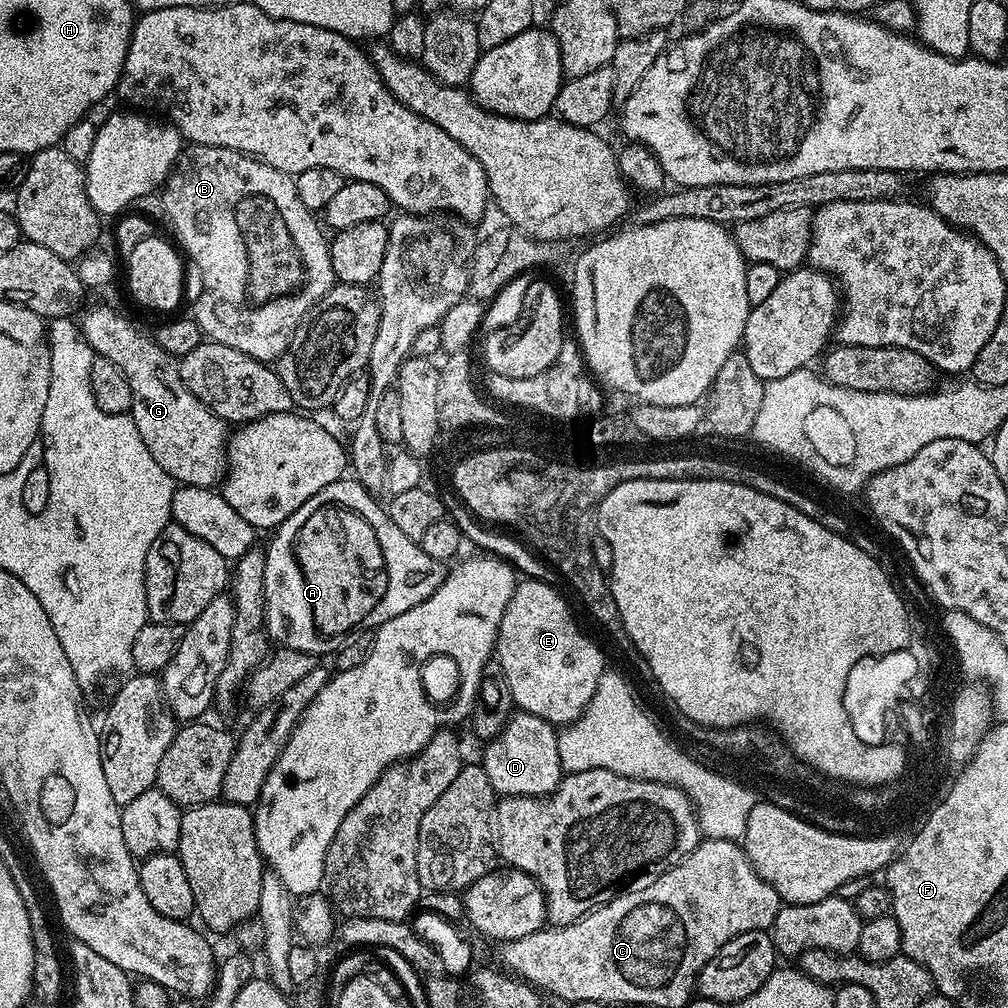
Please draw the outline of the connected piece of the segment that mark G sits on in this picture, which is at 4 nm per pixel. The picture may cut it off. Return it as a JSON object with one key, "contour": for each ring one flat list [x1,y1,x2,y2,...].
{"contour":[[96,304,93,308,86,308,83,309,84,317,78,320,79,332,96,356,114,362,114,366,122,370,132,395,132,421,134,426,138,426,138,434,142,434,142,442,146,442,146,450,154,454,154,462,158,462,158,466,162,466,162,470,166,470,166,474,170,474,170,478,175,480,177,485,215,489,228,471,229,425,221,416,215,416,200,401,200,397,188,389,186,382,182,382,177,357,162,350,162,346,158,346,151,335,143,336,138,329,132,328,131,322,122,313,115,312,108,304]]}

